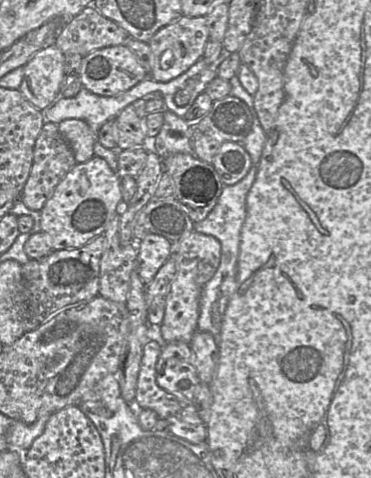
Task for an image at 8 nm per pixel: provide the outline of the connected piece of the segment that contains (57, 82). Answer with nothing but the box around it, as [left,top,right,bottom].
[18,44,65,110]

